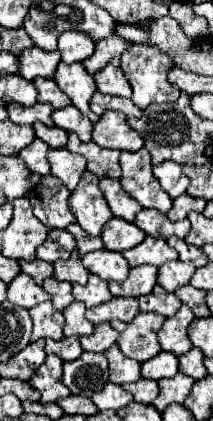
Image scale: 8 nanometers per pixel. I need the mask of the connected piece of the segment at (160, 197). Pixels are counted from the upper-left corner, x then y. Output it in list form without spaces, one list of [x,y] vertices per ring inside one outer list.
[[[146,148],[138,152],[122,152],[122,188],[136,198],[144,208],[156,208],[160,212],[168,212],[172,208],[172,198],[162,190],[158,180],[152,174],[150,154]]]

